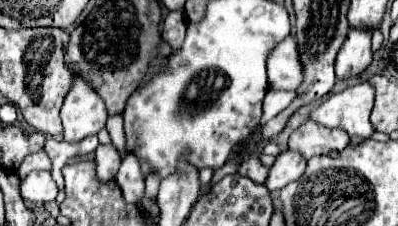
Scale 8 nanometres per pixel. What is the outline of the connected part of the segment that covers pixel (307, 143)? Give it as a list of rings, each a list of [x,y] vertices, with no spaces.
[[[307,120],[307,122],[303,122],[293,134],[291,134],[291,138],[289,138],[289,148],[297,148],[307,160],[309,158],[313,158],[313,156],[317,156],[317,154],[329,154],[329,152],[333,152],[333,150],[337,150],[337,152],[341,152],[345,146],[347,146],[347,132],[343,130],[343,128],[327,128],[327,126],[323,126],[323,124],[319,124],[319,122],[315,122],[315,120]]]

